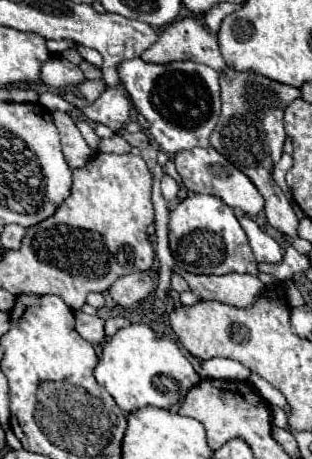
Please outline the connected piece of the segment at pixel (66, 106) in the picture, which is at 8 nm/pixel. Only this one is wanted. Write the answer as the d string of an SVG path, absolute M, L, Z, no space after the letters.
M48 91L40 94L38 102L51 112L57 110L71 112L75 109L73 105L65 101L61 96Z

